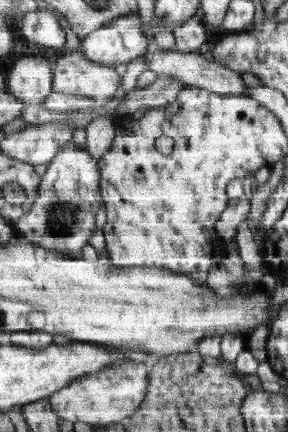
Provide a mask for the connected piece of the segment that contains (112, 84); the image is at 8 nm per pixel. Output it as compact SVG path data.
M80 42L75 49L62 51L54 70L54 92L93 100L111 99L123 86L123 76L113 67L89 60Z

